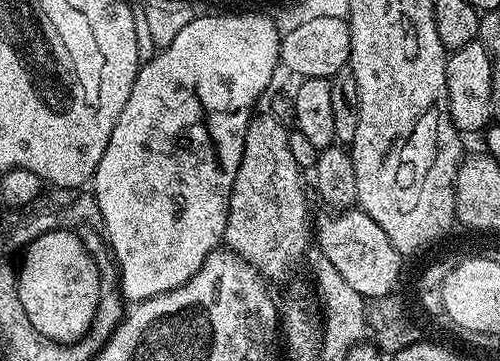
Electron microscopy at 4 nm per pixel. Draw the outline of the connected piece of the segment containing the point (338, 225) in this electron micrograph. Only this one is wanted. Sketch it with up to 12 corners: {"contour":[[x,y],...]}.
{"contour":[[365,212],[320,228],[318,245],[363,298],[400,280],[402,253]]}

